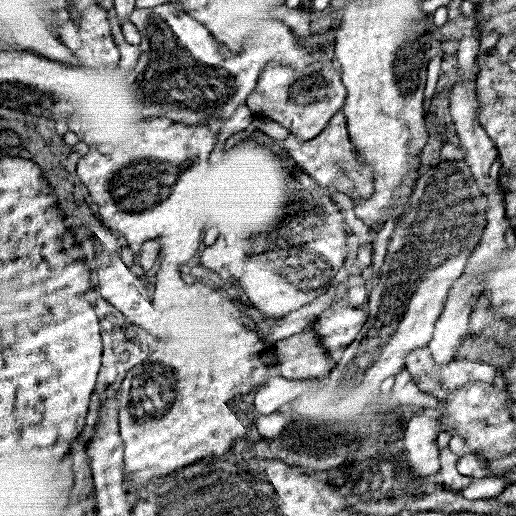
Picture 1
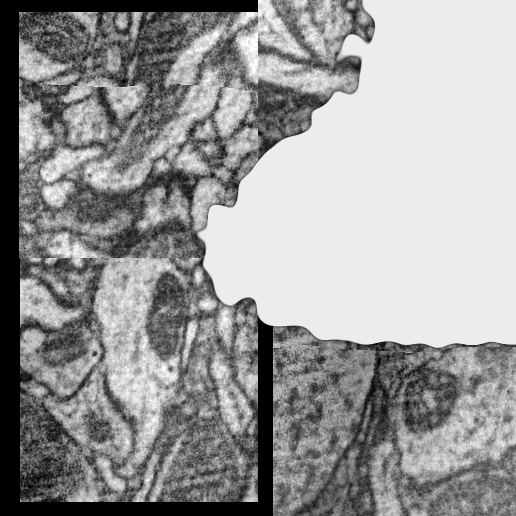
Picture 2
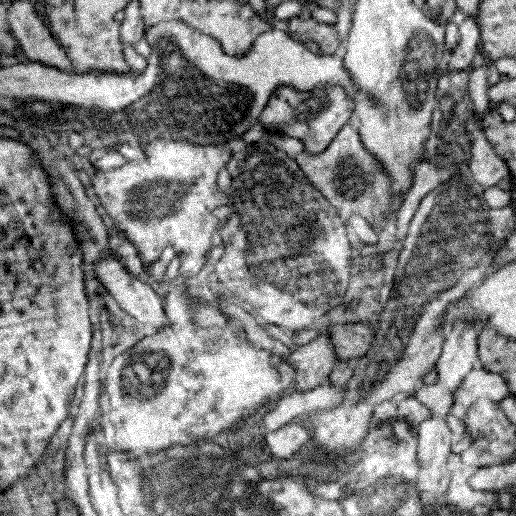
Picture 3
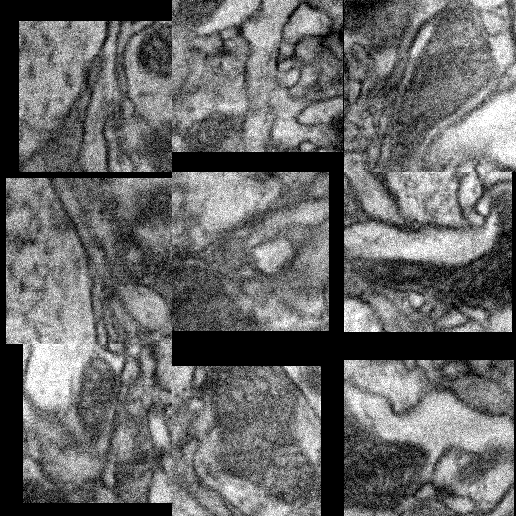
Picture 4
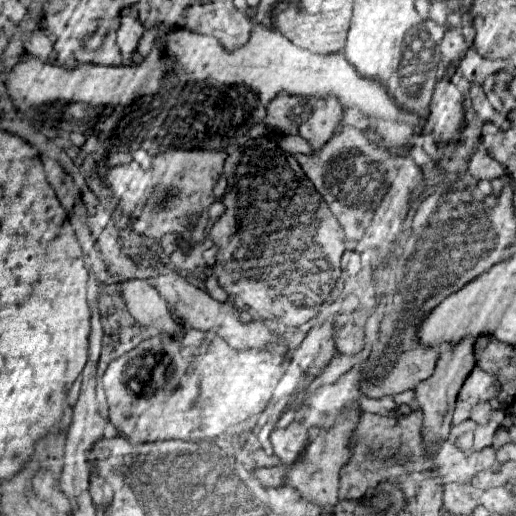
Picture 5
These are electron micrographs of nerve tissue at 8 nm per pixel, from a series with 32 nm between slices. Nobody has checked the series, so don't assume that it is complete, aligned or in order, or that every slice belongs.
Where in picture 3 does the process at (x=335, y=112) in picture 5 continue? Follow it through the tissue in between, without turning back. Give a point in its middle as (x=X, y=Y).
(x=316, y=118)

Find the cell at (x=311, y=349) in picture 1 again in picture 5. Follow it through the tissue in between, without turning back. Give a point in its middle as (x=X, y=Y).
(x=316, y=352)

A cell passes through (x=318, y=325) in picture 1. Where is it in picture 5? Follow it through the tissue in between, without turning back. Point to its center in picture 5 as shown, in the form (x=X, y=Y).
(x=349, y=340)

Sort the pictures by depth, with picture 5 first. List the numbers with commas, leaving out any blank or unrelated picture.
5, 4, 3, 2, 1

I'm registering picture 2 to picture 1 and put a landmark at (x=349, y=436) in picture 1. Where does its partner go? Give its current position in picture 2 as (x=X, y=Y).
(x=134, y=204)

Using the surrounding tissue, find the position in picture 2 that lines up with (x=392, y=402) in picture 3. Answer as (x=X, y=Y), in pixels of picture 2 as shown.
(x=166, y=155)

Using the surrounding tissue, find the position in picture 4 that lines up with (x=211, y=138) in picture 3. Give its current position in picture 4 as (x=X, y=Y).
(x=381, y=498)

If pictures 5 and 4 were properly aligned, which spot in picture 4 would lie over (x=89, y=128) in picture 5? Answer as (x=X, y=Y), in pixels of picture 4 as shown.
(x=428, y=288)

